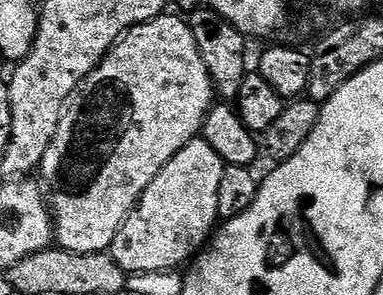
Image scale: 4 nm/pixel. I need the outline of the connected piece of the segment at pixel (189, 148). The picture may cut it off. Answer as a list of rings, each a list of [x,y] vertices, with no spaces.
[[[202,138],[186,146],[149,182],[139,205],[129,214],[123,229],[111,243],[109,255],[125,273],[170,272],[184,267],[211,239],[217,228],[217,189],[224,162]]]

